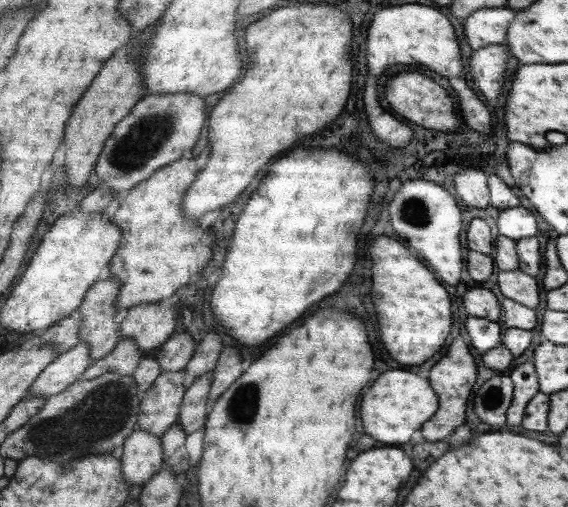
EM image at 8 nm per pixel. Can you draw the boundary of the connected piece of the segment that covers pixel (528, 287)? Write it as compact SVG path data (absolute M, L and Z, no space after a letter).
M519 269L499 271L496 277L496 285L505 298L522 304L528 309L536 309L540 293L532 277L522 273Z

